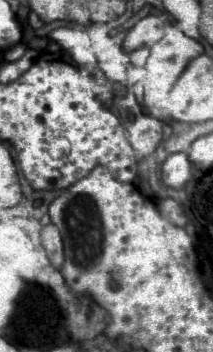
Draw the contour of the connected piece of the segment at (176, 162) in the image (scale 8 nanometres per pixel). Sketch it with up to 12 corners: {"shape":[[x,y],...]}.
{"shape":[[186,153],[162,163],[162,181],[180,189],[192,175]]}

